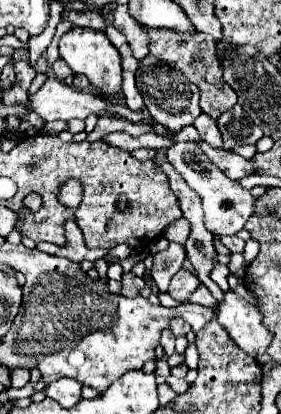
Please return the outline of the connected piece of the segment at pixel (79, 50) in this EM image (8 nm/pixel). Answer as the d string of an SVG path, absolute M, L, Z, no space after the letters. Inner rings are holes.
M72 28L60 38L60 58L72 68L74 74L84 74L90 84L104 96L114 96L122 92L122 64L118 50L110 44L104 32L90 28Z

